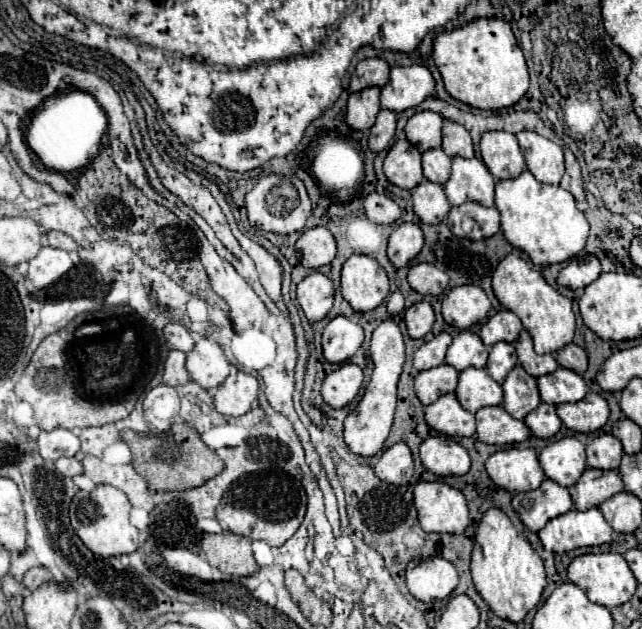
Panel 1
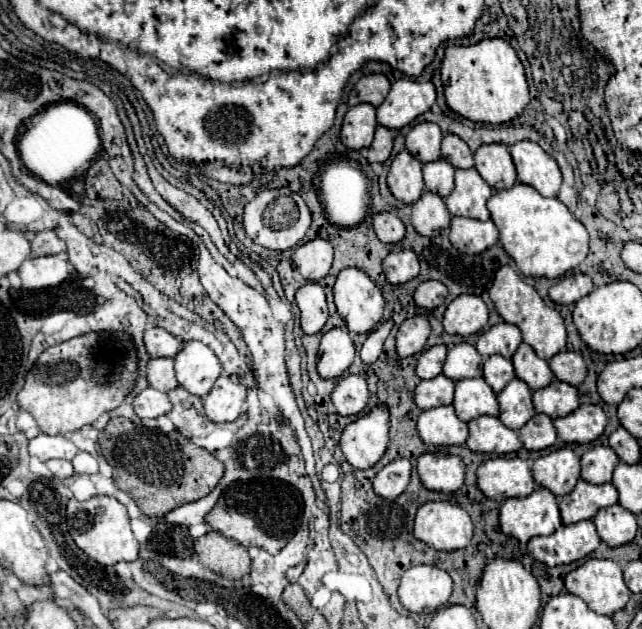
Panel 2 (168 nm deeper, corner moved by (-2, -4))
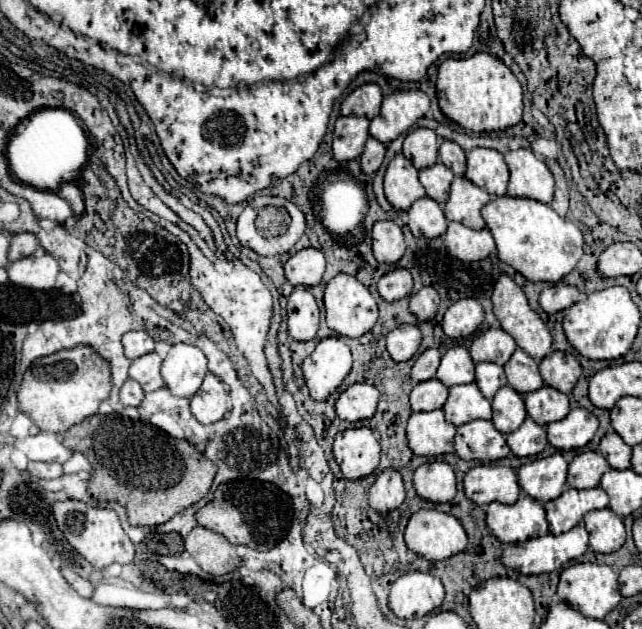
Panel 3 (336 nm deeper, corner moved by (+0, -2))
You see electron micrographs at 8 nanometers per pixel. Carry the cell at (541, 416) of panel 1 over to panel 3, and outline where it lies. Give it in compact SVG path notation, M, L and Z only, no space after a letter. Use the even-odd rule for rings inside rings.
M525 418L525 422L511 434L507 434L507 446L519 458L537 456L547 446L545 426L533 422L533 418Z

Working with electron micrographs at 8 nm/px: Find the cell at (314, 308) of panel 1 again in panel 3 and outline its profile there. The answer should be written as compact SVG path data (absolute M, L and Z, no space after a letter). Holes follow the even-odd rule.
M297 286L287 302L287 316L289 316L289 336L299 342L313 340L319 330L319 306L313 294Z

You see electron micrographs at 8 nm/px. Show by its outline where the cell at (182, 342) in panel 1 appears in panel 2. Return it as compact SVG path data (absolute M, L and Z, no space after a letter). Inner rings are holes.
M147 328L143 334L143 342L151 358L159 358L159 356L173 358L181 348L181 342L163 328Z

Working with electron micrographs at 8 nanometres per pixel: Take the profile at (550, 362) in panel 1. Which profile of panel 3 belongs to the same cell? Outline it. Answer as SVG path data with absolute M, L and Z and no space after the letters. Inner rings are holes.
M517 348L511 360L505 364L505 374L507 374L509 386L521 394L539 390L543 386L539 364L529 354L525 354L521 348Z

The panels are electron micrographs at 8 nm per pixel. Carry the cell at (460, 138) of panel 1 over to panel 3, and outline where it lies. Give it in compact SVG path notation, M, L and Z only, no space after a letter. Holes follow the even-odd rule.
M443 140L441 146L439 146L439 160L457 176L463 176L465 174L465 168L467 168L467 156L465 156L465 150L453 142L453 140Z

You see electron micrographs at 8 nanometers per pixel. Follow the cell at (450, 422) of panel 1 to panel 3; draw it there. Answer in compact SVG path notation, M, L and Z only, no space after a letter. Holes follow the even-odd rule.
M443 410L413 412L407 424L409 448L417 456L441 456L453 452L457 428L445 420Z

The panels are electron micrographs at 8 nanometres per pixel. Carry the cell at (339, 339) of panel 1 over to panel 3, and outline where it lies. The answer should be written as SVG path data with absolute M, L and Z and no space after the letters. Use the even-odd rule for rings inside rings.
M341 336L323 338L303 362L303 376L315 400L335 392L351 370L351 352Z

